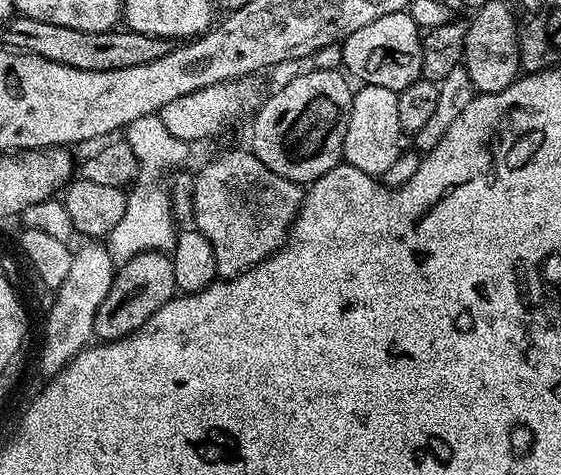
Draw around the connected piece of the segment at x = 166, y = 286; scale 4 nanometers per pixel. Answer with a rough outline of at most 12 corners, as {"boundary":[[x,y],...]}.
{"boundary":[[167,253],[135,254],[115,271],[95,337],[130,336],[177,297]]}

